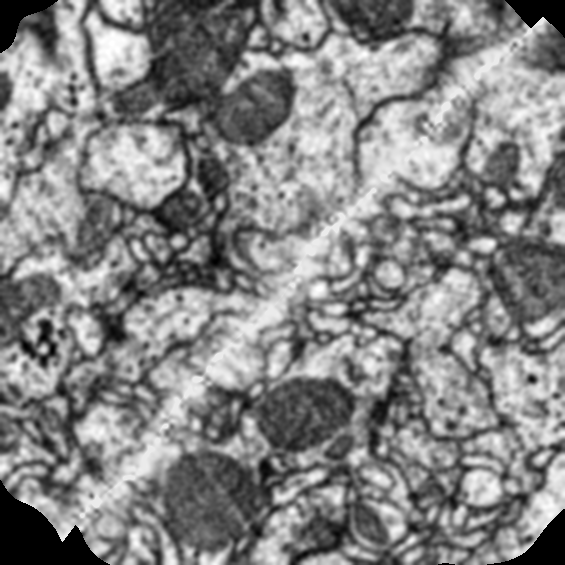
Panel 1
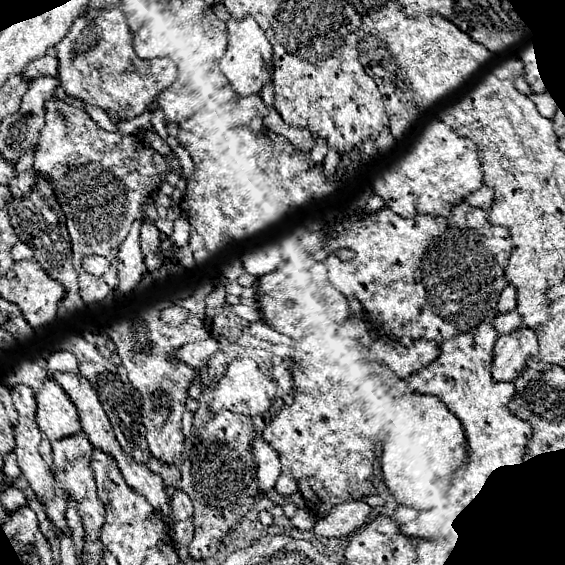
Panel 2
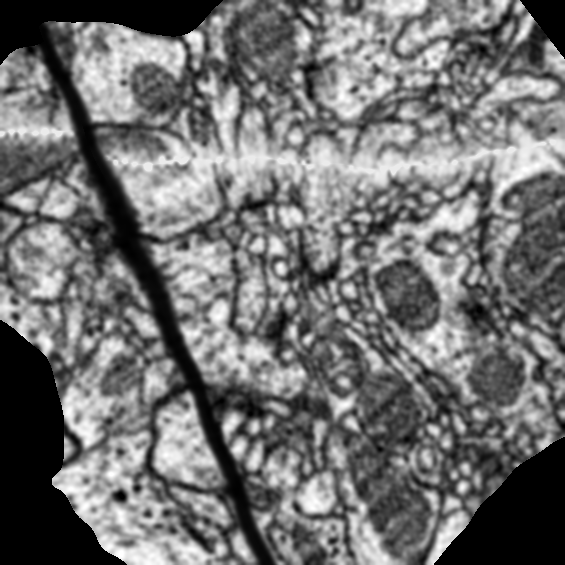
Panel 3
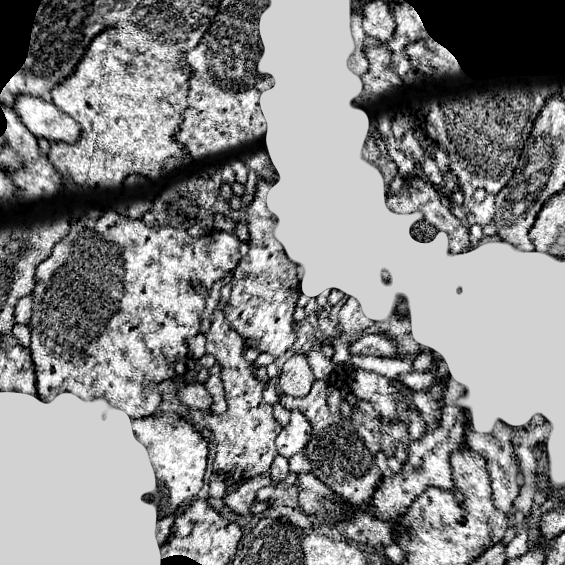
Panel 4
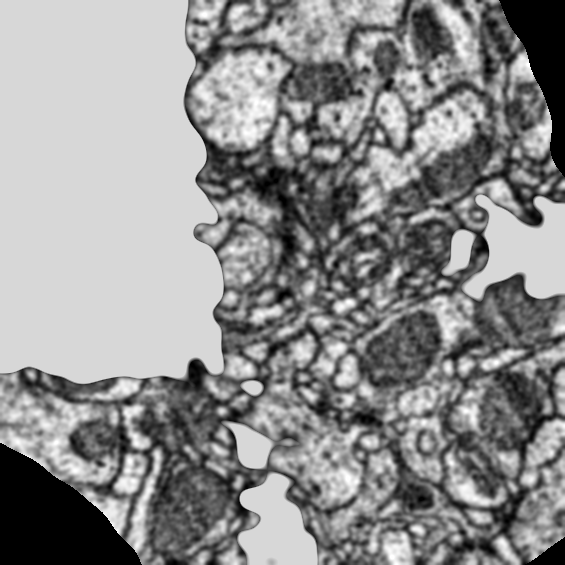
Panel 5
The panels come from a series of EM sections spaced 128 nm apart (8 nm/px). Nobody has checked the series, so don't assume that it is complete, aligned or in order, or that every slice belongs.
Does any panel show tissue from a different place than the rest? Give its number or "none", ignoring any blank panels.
none

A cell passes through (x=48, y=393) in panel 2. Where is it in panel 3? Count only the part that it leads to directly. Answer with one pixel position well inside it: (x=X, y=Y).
(x=519, y=84)

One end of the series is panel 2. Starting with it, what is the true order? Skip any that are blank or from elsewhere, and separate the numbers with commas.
2, 4, 1, 5, 3

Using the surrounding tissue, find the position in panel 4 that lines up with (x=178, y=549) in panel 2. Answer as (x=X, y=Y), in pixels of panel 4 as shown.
(x=398, y=531)

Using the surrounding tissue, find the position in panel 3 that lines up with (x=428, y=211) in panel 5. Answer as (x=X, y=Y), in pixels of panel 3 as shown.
(x=376, y=433)

